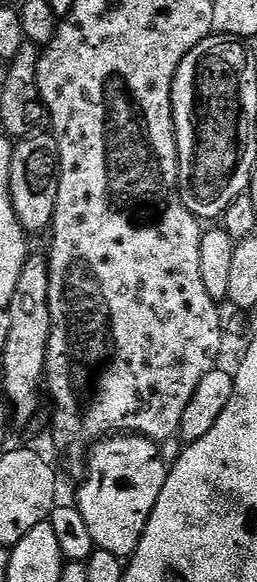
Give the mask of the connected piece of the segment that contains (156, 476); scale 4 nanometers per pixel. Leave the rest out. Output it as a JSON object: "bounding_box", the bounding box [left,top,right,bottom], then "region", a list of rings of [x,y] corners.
{"bounding_box":[76,435,168,559],"region":[[[111,435],[99,440],[89,450],[88,464],[84,469],[86,478],[78,489],[76,508],[80,515],[84,515],[84,523],[88,523],[88,531],[97,548],[112,551],[112,555],[126,559],[140,543],[144,527],[152,515],[152,507],[156,507],[156,499],[160,499],[160,491],[164,487],[168,472],[167,462],[162,462],[158,449],[159,446],[148,437]]]}

